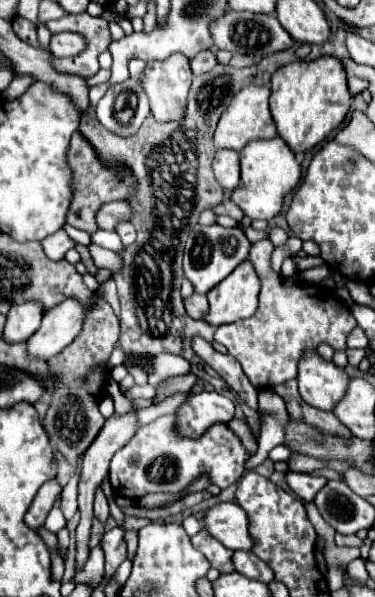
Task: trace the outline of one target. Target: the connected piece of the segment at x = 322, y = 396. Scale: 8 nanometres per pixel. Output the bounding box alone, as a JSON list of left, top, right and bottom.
[299,350,349,410]

